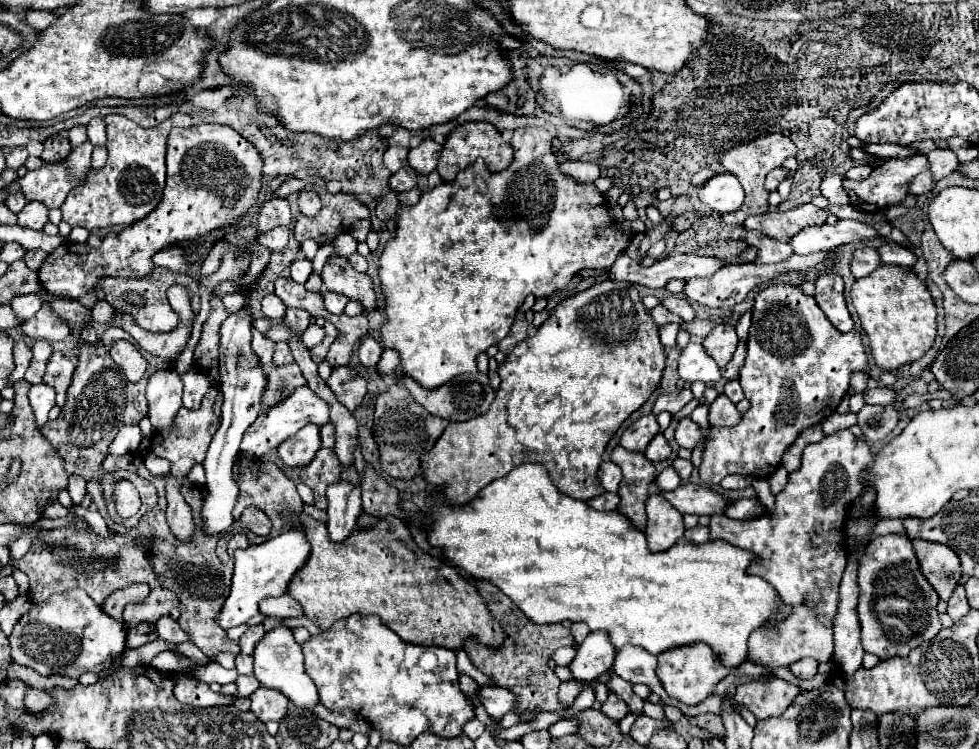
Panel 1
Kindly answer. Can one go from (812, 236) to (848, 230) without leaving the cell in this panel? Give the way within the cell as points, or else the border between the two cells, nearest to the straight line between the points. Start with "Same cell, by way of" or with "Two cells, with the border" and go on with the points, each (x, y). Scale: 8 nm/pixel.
Same cell, by way of (825, 244)

